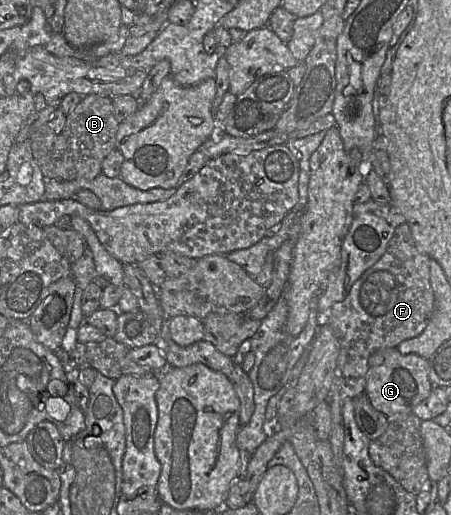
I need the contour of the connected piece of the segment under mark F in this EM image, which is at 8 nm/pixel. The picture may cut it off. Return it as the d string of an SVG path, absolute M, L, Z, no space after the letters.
M405 222L395 229L385 253L353 284L347 297L334 304L325 316L318 315L318 325L328 324L339 343L335 377L329 394L332 419L329 441L334 457L340 465L343 460L345 436L342 407L347 399L365 394L369 357L378 350L396 348L401 342L419 336L431 319L435 298L430 284L429 262L430 258L417 249L410 228Z

